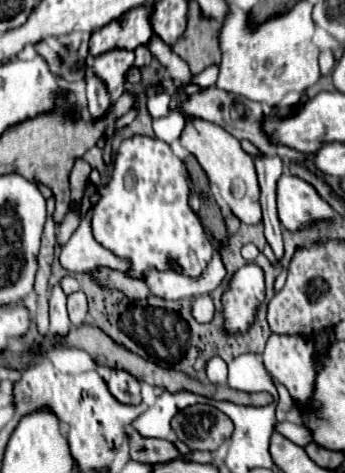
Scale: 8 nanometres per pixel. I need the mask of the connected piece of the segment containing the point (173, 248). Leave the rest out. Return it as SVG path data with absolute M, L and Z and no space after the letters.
M133 135L123 139L115 153L113 173L107 183L97 185L97 193L99 201L93 205L91 217L93 237L113 255L129 261L129 271L125 273L127 277L145 281L145 273L149 269L175 271L173 267L179 267L187 277L199 277L207 269L213 257L215 239L205 231L199 217L189 209L187 201L191 195L191 179L187 167L165 141L147 135Z

